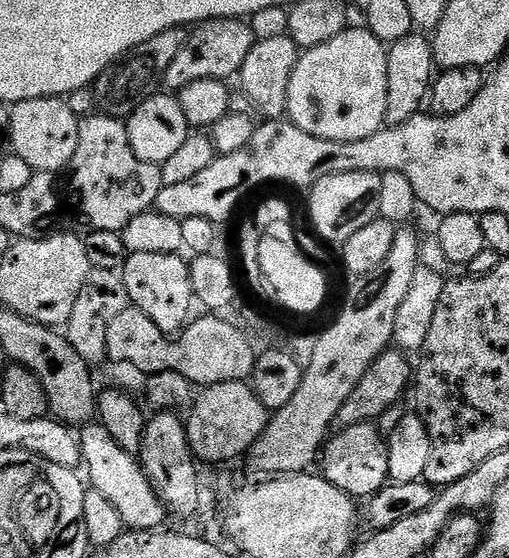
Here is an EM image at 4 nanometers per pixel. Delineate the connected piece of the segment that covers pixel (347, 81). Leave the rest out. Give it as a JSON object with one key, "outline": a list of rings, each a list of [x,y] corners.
{"outline":[[[349,26],[330,42],[307,49],[290,74],[287,119],[318,138],[338,142],[370,138],[386,124],[387,61],[388,48],[364,26]]]}

